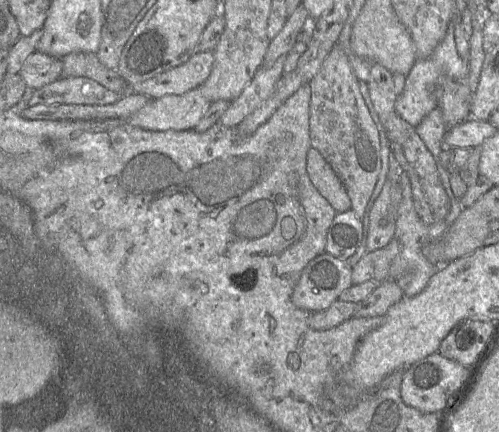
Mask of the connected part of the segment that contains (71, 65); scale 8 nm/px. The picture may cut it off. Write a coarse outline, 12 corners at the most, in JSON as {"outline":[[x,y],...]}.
{"outline":[[95,53],[62,58],[61,78],[86,77],[121,96],[128,83]]}

